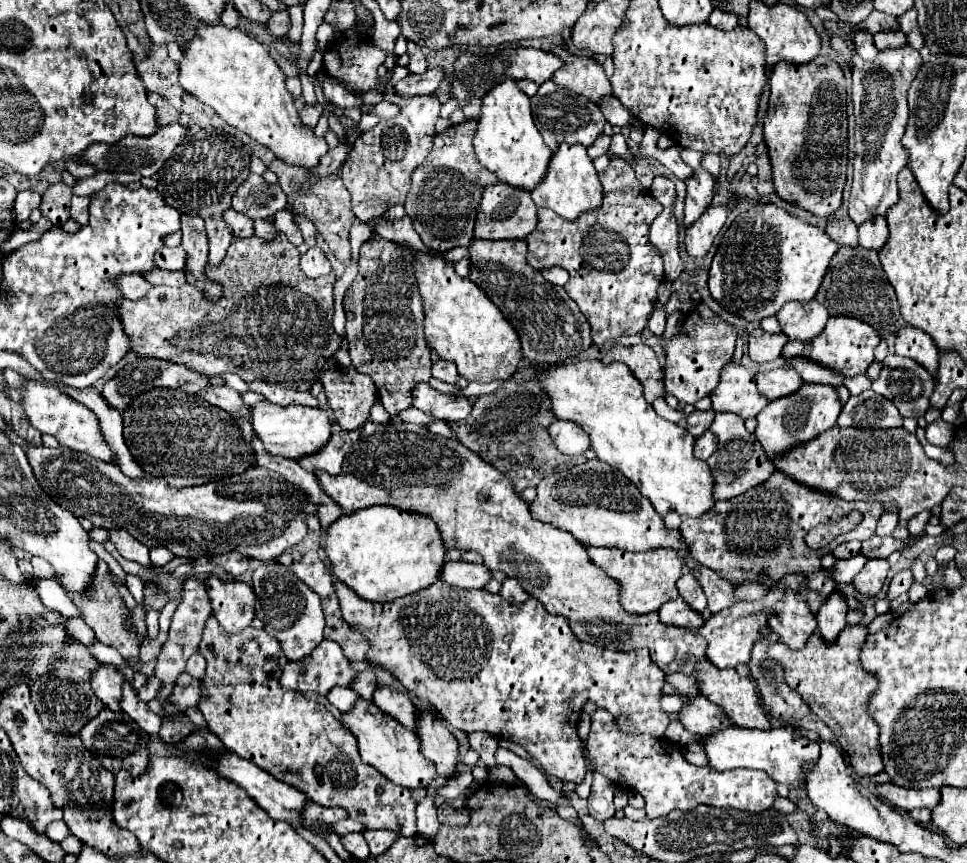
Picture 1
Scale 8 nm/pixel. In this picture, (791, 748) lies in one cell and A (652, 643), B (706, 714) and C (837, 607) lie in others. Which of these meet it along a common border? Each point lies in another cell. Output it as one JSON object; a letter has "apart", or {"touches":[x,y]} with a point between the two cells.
{"A":{"touches":[751,728]},"B":{"touches":[716,730]},"C":"apart"}

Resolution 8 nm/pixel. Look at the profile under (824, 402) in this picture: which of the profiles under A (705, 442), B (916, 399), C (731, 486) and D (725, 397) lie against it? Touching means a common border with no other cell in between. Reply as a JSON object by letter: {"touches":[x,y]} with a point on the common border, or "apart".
{"A":"apart","B":"apart","C":{"touches":[762,449]},"D":{"touches":[762,409]}}

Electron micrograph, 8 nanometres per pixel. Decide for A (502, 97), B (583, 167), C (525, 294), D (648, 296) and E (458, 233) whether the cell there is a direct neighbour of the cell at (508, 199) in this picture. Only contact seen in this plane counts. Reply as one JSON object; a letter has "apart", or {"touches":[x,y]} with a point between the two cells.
{"A":{"touches":[514,186]},"B":{"touches":[533,201]},"C":{"touches":[498,239]},"D":{"touches":[536,224]},"E":{"touches":[478,207]}}

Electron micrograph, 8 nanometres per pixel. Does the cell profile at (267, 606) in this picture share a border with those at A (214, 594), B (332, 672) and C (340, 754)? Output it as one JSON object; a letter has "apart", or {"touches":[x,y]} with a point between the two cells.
{"A":{"touches":[255,600]},"B":{"touches":[308,654]},"C":{"touches":[274,638]}}

